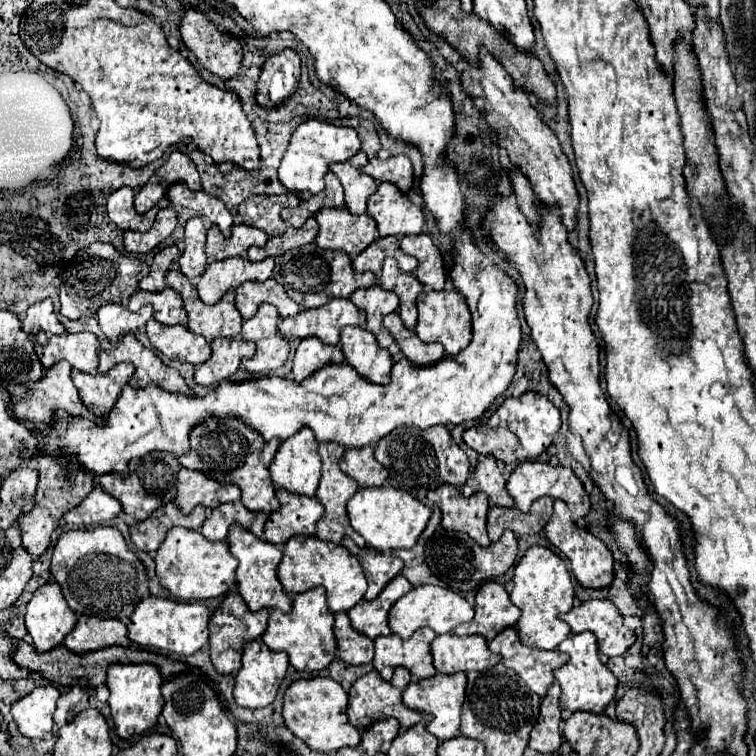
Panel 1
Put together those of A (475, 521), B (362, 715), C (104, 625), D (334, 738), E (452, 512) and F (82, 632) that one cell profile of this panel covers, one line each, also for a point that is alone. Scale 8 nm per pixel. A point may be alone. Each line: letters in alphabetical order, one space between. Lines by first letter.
A E
B
C F
D

